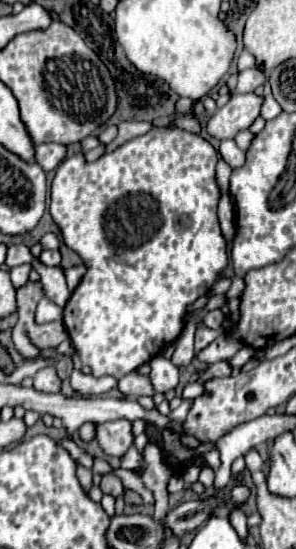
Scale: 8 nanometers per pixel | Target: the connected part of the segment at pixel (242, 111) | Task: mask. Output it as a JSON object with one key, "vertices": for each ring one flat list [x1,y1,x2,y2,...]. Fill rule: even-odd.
{"vertices":[[234,94,230,102,210,118,206,130,210,136,224,140,234,138,240,130,246,130,260,116,264,96,258,94]]}

